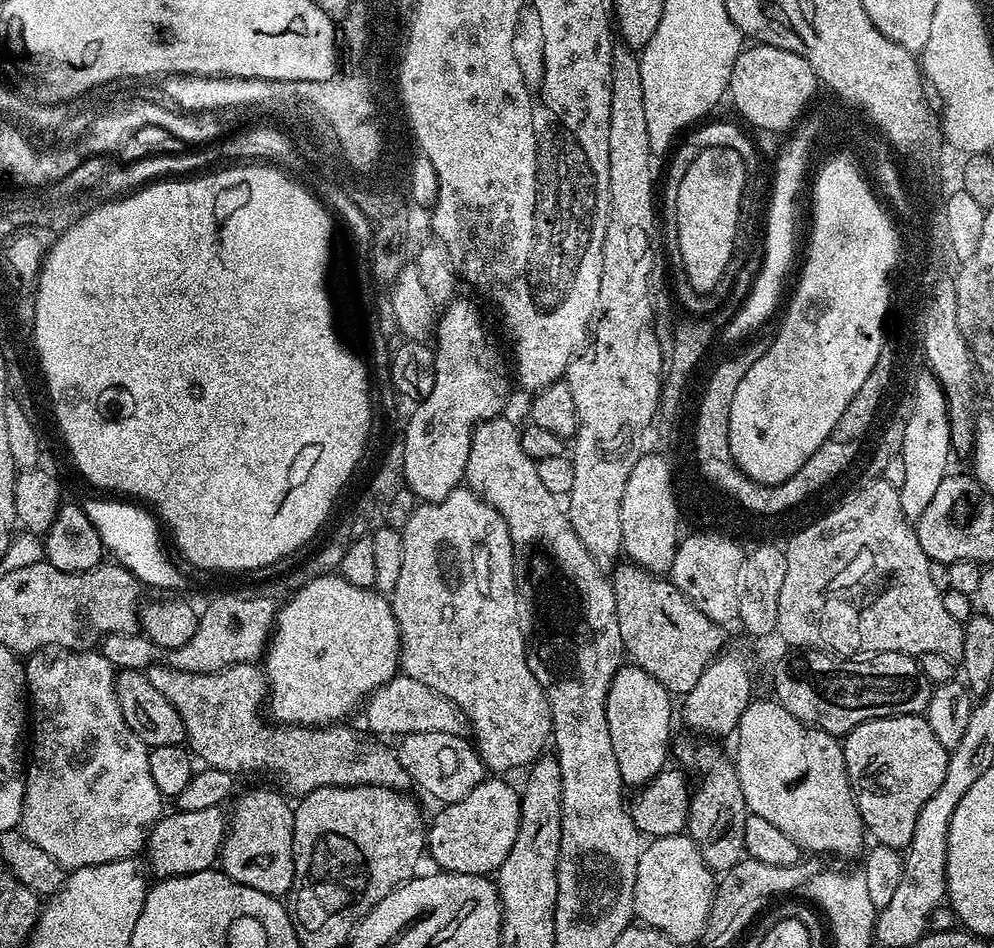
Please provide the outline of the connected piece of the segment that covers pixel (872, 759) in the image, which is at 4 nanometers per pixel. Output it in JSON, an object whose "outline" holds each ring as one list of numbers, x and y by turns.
{"outline":[[923,715,891,716,862,722,843,737,846,774,867,835,887,848,907,849,922,806,946,778,949,749,934,738]]}

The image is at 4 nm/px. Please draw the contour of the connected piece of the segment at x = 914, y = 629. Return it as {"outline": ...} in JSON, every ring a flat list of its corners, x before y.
{"outline":[[875,484,868,488,867,492,860,493,855,500,849,501,844,508,840,509,833,516,828,516,824,523,816,524,808,532,804,532,795,543,791,545,788,561,788,576,784,583,783,596,778,597,778,622,776,632,792,650,812,650,819,646,829,653,840,658,856,658,861,654,875,654,878,652,901,652,913,658,919,658,922,654,946,654,946,658,959,661,964,645,964,625,961,621,953,618,942,606,944,592,936,585,932,577,933,561,922,550,922,546,916,537,915,527,902,514,902,502,900,501,900,490,886,484]]}

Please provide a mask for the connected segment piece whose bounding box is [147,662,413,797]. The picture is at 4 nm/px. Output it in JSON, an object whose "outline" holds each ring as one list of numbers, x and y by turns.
{"outline":[[157,662,147,669,147,674,150,686,154,686,154,690,158,690,158,694,162,694,162,698,166,698,174,710,178,710,178,718,182,718,182,726,186,726,187,747,199,759,201,756,209,768,233,774,269,772,272,776,281,776,284,779,283,791,296,792,297,797,306,796,315,788,345,788,359,784,386,786,399,792,408,792,413,787,410,774,402,770,395,751,384,745,387,743,376,738,360,740,359,734,352,728,344,728,348,726,343,723,301,726,269,722,267,719,264,721,260,717,260,708,262,712,266,704,266,676,256,667,255,663,235,664,217,672,187,672,171,668,167,662]]}

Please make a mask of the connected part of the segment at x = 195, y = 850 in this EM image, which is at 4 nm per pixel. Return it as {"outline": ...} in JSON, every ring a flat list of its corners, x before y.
{"outline":[[220,808,170,812,161,815,148,833,146,853,148,852,148,860,152,863,151,875,156,875,156,878,167,878,209,871,217,863,220,847,224,845,228,830,225,813,223,816]]}

